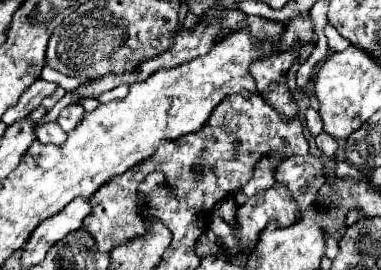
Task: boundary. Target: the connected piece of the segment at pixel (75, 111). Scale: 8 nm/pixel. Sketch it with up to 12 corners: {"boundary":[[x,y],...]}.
{"boundary":[[79,103],[67,105],[57,123],[69,133],[83,119],[85,109]]}

